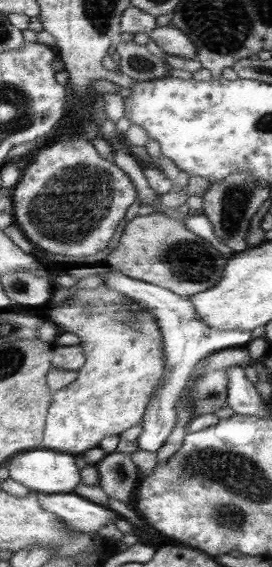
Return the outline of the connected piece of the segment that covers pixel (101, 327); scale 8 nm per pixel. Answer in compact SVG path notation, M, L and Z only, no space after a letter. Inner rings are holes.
M109 288L100 296L93 289L79 289L70 297L72 299L57 306L48 304L45 315L58 327L60 333L74 333L81 337L81 346L87 360L78 379L67 388L54 393L47 417L44 447L74 455L95 448L104 437L113 434L119 436L122 431L128 431L143 421L148 404L151 404L155 391L163 380L167 354L166 341L155 314L132 301L131 297Z

